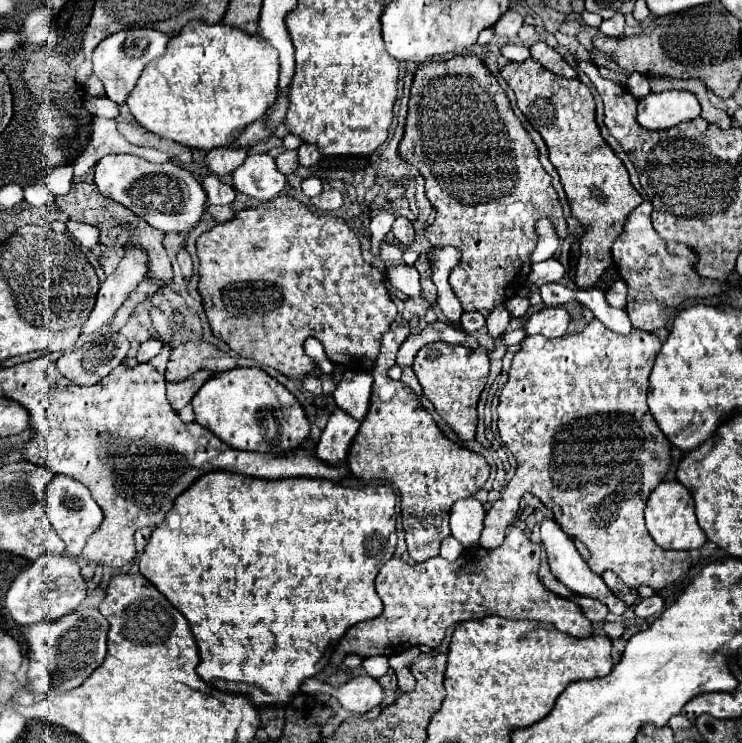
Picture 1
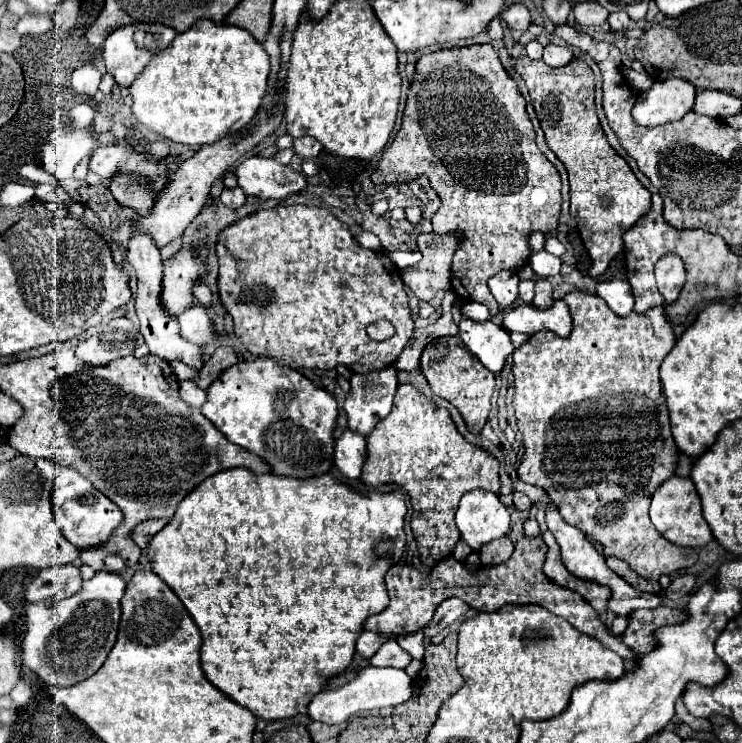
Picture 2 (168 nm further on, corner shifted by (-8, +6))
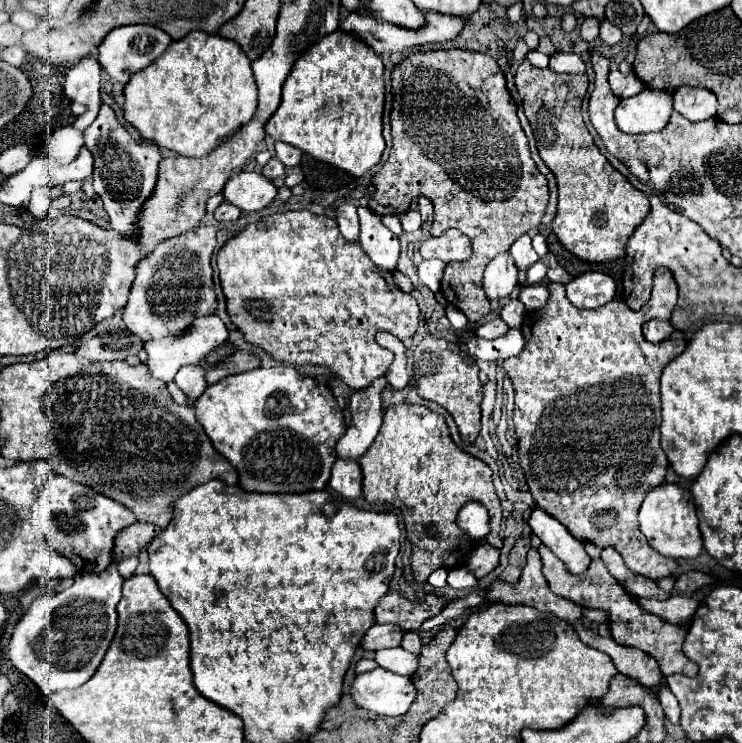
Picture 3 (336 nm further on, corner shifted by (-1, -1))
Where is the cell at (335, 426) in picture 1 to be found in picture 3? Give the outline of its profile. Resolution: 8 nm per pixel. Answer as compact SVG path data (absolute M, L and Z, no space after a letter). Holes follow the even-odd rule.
M338 457L332 465L332 475L328 485L346 499L356 499L362 495L362 473L356 459Z

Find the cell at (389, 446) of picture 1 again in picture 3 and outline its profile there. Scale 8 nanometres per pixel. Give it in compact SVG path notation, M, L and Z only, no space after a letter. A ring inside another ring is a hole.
M390 405L378 437L360 457L360 469L364 499L368 503L392 503L404 515L406 533L412 541L410 567L416 581L424 583L440 567L454 569L462 565L468 551L472 551L474 545L464 539L454 523L458 509L468 501L480 501L488 509L490 523L496 525L488 535L488 543L502 547L498 535L502 505L492 485L492 469L454 445L444 417L436 411L424 405Z

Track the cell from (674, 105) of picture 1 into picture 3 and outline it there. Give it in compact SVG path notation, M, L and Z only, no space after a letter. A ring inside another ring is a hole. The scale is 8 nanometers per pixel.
M642 89L636 97L622 99L616 109L616 125L624 133L652 133L662 131L668 125L668 117L674 111L674 99L672 91L654 91L654 89Z

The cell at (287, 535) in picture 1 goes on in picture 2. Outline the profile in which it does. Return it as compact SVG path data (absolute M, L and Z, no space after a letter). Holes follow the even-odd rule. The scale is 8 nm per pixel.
M235 468L223 470L223 474L213 474L211 478L207 478L207 482L203 482L203 486L197 486L191 494L187 494L187 498L183 498L183 502L177 506L173 520L151 538L147 556L153 572L163 578L165 584L179 596L179 600L185 604L191 618L201 630L201 636L205 640L205 644L201 646L201 668L205 672L205 678L231 700L249 708L257 718L287 720L297 714L307 714L311 698L319 694L319 690L323 690L325 682L333 676L339 676L351 664L355 642L363 632L363 622L369 616L379 614L383 606L389 604L383 578L391 564L397 564L403 554L406 542L406 533L403 530L405 514L407 506L403 492L357 492L331 474L299 480L273 474L257 476L249 470Z

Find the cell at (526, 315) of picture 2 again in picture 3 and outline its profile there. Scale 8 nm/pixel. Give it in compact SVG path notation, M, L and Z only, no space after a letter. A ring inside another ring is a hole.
M494 317L494 319L488 319L484 325L480 325L476 329L476 335L484 337L484 339L496 339L496 337L506 335L508 331L510 331L510 327L500 317Z

